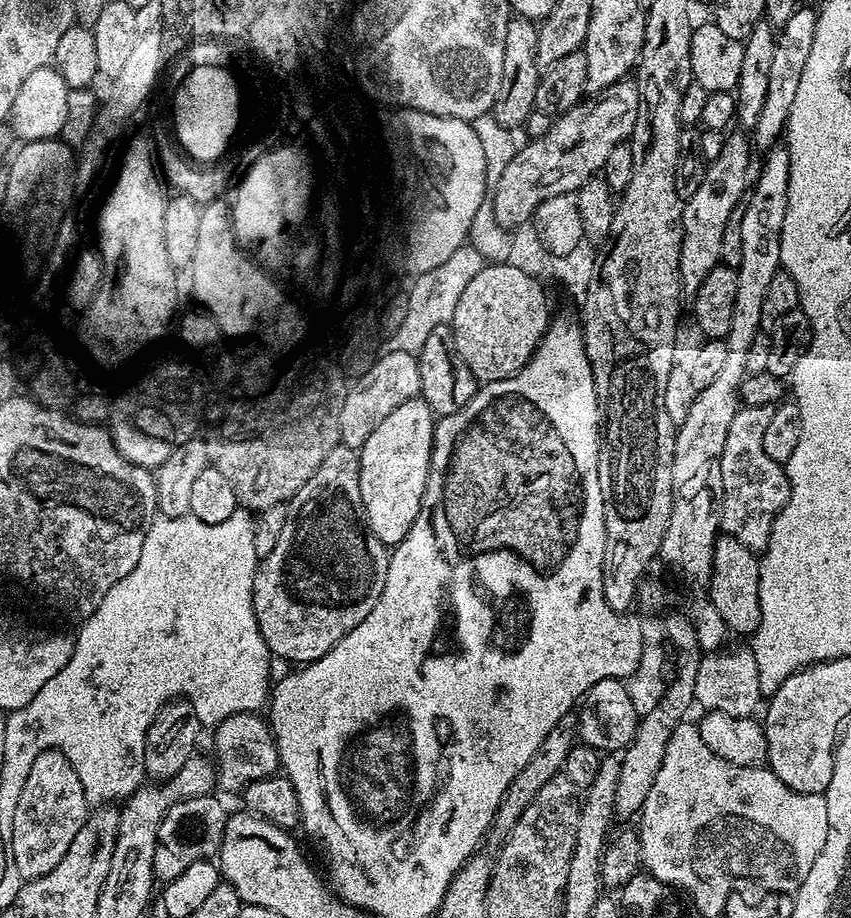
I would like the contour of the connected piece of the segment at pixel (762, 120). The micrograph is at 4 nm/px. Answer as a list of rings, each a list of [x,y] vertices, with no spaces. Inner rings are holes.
[[[801,6],[790,18],[790,22],[779,29],[774,46],[774,59],[770,65],[770,83],[766,89],[766,103],[754,129],[754,144],[757,149],[768,150],[785,135],[788,119],[794,110],[794,98],[798,95],[798,82],[802,82],[802,70],[806,70],[806,61],[810,59],[810,50],[814,46],[814,30],[818,17],[817,9]]]

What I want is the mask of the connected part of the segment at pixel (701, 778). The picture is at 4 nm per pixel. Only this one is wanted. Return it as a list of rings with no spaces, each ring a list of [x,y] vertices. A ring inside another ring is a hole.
[[[685,722],[679,724],[674,730],[674,734],[670,738],[670,742],[666,746],[666,758],[662,758],[662,766],[658,770],[658,778],[654,778],[654,786],[650,786],[650,794],[646,798],[642,809],[642,817],[644,816],[644,829],[639,829],[639,837],[641,844],[641,854],[643,856],[643,867],[654,878],[658,878],[663,884],[670,884],[673,888],[681,893],[687,894],[692,888],[696,888],[696,848],[700,850],[704,846],[704,842],[710,842],[710,836],[714,836],[712,832],[718,830],[750,830],[756,832],[760,836],[762,832],[762,842],[754,844],[754,846],[764,846],[766,848],[766,856],[770,856],[770,846],[792,846],[792,858],[796,860],[804,860],[809,866],[813,866],[813,862],[820,857],[820,851],[824,849],[824,843],[828,837],[829,823],[826,818],[826,800],[821,794],[802,794],[790,790],[790,786],[786,786],[786,782],[782,782],[782,778],[778,778],[772,773],[771,768],[767,766],[753,766],[743,762],[736,763],[731,759],[718,755],[714,750],[710,750],[710,746],[706,746],[706,742],[702,742],[702,734],[699,727],[695,723]]]

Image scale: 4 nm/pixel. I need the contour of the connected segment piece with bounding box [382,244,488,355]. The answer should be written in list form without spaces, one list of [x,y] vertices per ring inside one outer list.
[[[465,244],[459,247],[442,266],[436,267],[434,271],[421,273],[418,278],[420,280],[418,302],[413,305],[409,320],[402,322],[398,330],[387,337],[388,340],[385,344],[383,341],[383,353],[410,353],[415,355],[424,349],[426,342],[429,341],[430,334],[434,330],[449,325],[455,319],[462,294],[465,293],[470,281],[478,275],[487,262],[480,250],[471,244]]]

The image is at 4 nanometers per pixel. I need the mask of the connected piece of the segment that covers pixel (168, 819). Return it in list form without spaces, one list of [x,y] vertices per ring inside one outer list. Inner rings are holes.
[[[215,795],[182,798],[166,810],[152,859],[152,871],[157,881],[167,882],[178,878],[186,866],[194,866],[194,862],[215,857],[219,853],[230,812],[224,809],[222,801],[216,799]]]

